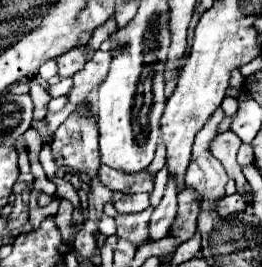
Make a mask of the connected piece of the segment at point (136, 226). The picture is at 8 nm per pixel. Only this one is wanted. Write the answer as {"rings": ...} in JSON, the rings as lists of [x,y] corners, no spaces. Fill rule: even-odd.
{"rings":[[[147,208],[137,214],[117,214],[115,216],[117,236],[133,242],[137,246],[145,244],[147,242],[147,224],[149,224],[151,212],[153,212],[153,208]]]}

